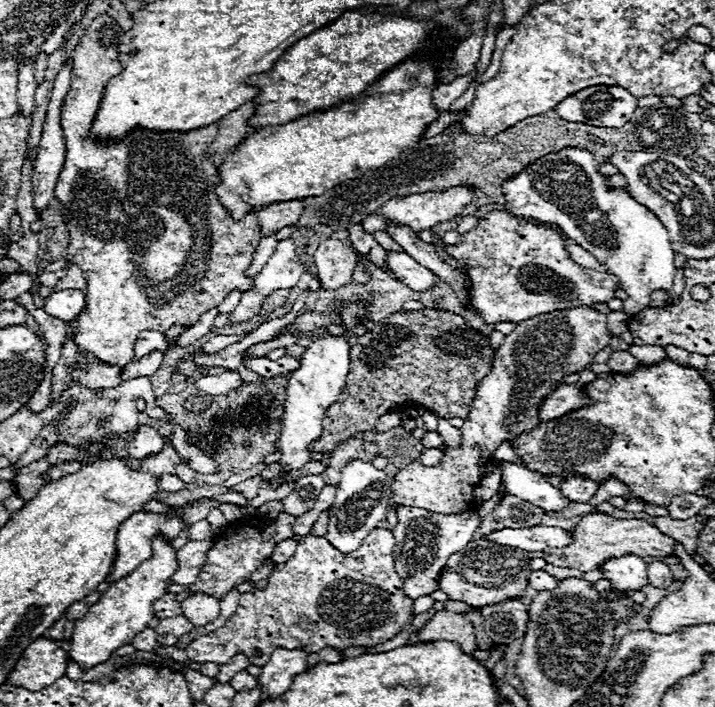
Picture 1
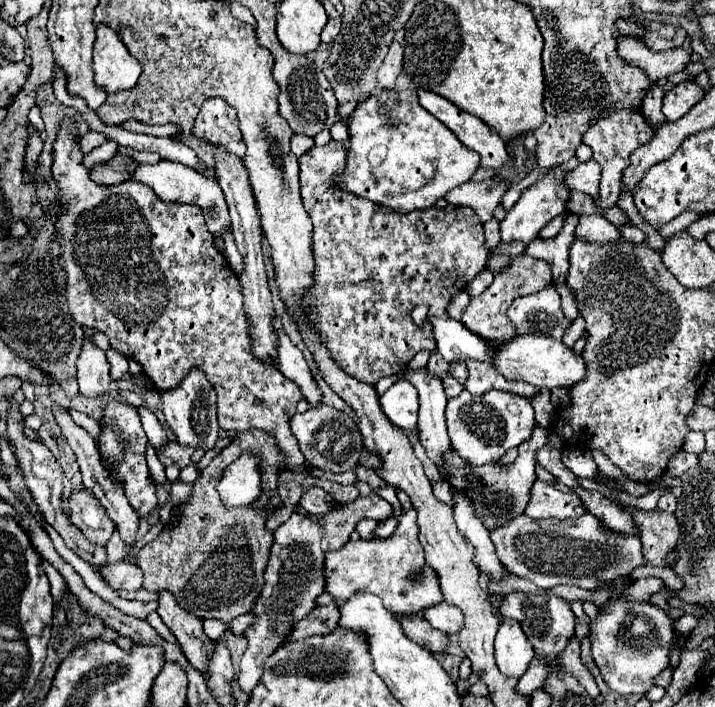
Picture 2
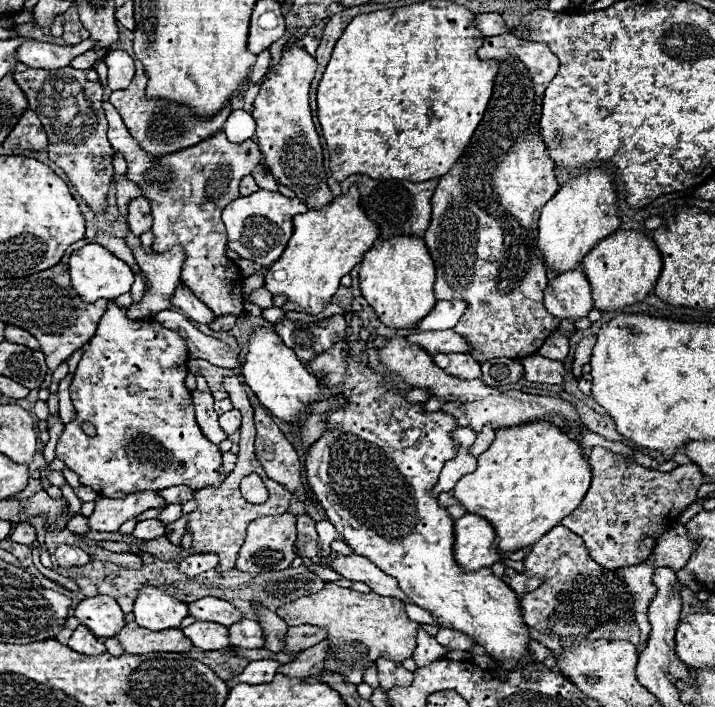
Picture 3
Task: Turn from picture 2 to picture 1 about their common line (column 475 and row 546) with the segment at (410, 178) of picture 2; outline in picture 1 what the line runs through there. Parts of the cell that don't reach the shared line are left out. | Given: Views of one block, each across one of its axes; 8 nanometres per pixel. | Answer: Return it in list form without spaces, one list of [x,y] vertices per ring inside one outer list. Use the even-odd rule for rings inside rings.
[[[162,536],[152,538],[152,556],[144,560],[134,572],[126,578],[114,582],[106,592],[102,592],[100,600],[88,610],[88,614],[76,620],[74,634],[70,636],[68,656],[78,662],[84,670],[106,662],[110,654],[132,642],[132,638],[148,628],[148,620],[154,616],[152,602],[162,598],[168,592],[170,576],[178,570],[176,550],[172,548],[172,540],[164,540]]]

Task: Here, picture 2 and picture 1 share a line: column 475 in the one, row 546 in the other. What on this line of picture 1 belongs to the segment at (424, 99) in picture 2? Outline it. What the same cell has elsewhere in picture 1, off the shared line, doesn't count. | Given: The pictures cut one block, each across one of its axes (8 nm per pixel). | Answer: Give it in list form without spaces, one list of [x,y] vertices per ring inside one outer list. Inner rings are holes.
[[[136,512],[118,528],[116,538],[116,560],[106,576],[108,582],[118,582],[128,576],[134,568],[138,568],[152,554],[152,536],[156,532],[164,532],[168,538],[176,538],[182,530],[182,518],[176,514],[152,514],[152,512]]]

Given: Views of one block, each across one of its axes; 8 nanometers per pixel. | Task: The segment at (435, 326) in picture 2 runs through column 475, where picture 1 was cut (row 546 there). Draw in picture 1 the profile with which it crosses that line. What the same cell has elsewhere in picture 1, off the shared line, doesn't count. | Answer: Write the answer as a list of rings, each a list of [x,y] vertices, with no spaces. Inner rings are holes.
[[[364,460],[346,462],[340,474],[342,478],[336,490],[334,504],[328,508],[330,518],[326,540],[340,552],[354,552],[358,546],[362,546],[364,538],[378,526],[378,522],[386,518],[386,510],[392,502],[392,478],[384,470],[376,470],[370,462]]]

